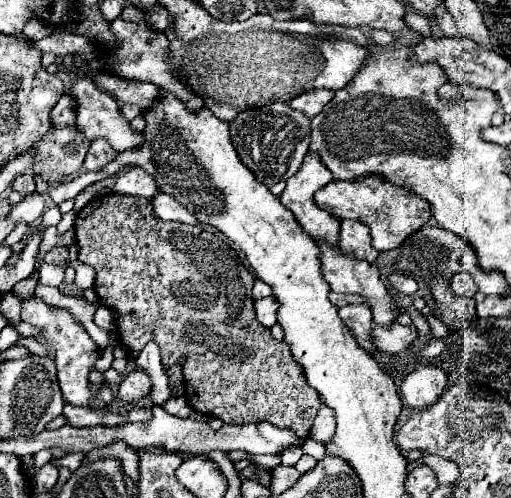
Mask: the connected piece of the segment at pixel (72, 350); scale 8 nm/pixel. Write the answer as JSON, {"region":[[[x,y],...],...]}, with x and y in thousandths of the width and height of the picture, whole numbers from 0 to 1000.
{"region":[[[61,594],[45,602],[45,627],[41,643],[57,647],[61,655],[80,663],[80,675],[108,699],[108,731],[112,731],[112,763],[123,787],[123,803],[143,815],[174,819],[178,803],[186,803],[186,783],[174,767],[174,747],[186,739],[186,727],[194,719],[194,699],[178,683],[178,675],[166,667],[162,651],[131,622],[88,610],[76,594]]]}

